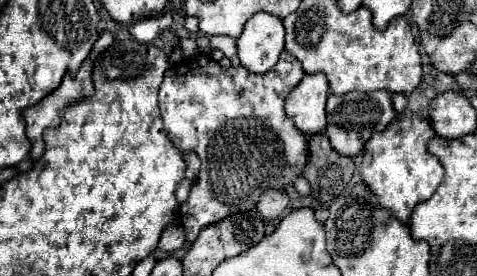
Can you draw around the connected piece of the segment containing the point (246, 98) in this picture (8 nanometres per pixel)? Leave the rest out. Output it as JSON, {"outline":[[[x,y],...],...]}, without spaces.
{"outline":[[[285,50],[281,52],[273,70],[265,74],[253,74],[243,66],[225,68],[211,56],[195,56],[165,72],[165,80],[159,88],[159,110],[165,132],[175,146],[181,150],[195,150],[201,158],[201,170],[189,192],[187,204],[179,208],[179,220],[189,242],[199,236],[201,228],[215,224],[231,214],[255,208],[265,188],[285,190],[287,186],[293,186],[293,182],[303,174],[303,168],[309,160],[309,144],[305,134],[299,132],[283,112],[287,94],[299,84],[303,74],[305,72],[301,62],[295,56],[289,56]]]}

